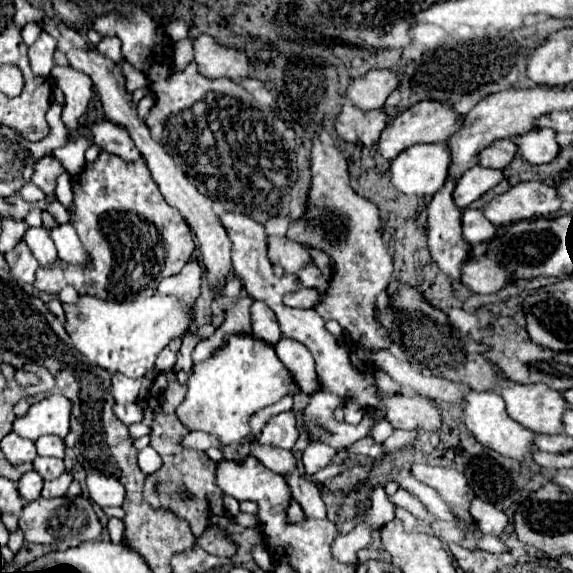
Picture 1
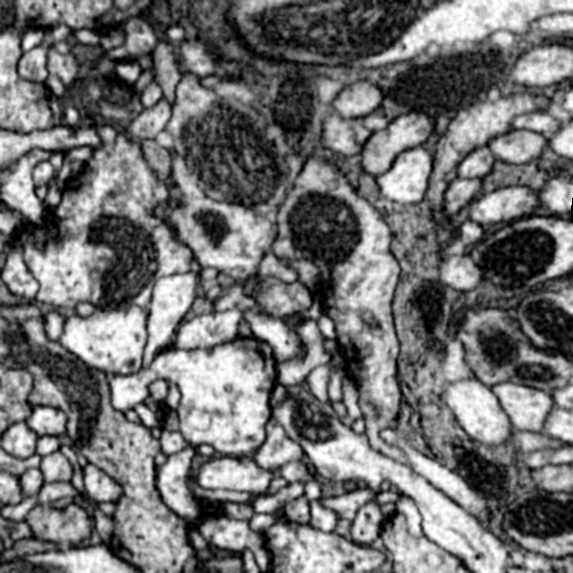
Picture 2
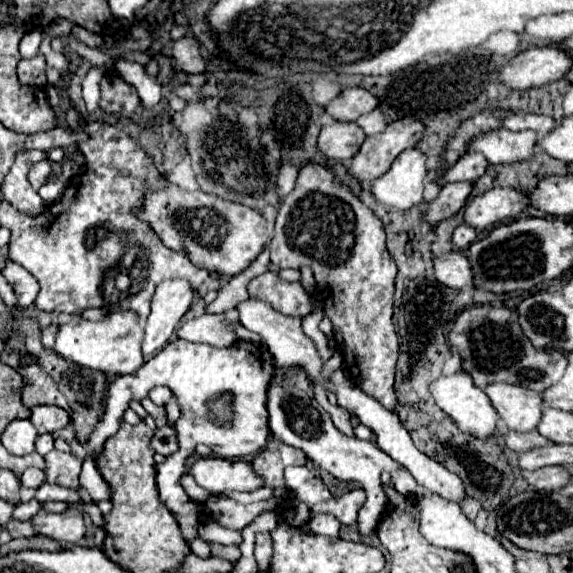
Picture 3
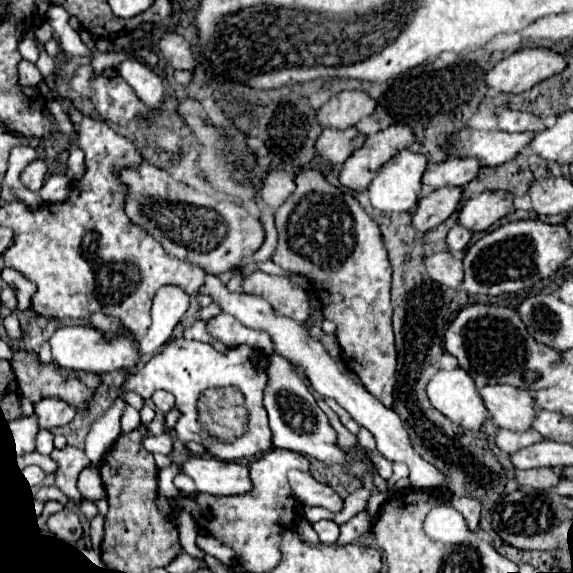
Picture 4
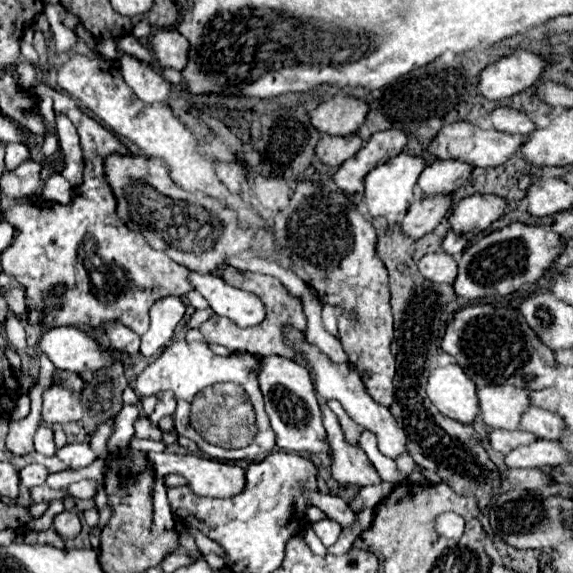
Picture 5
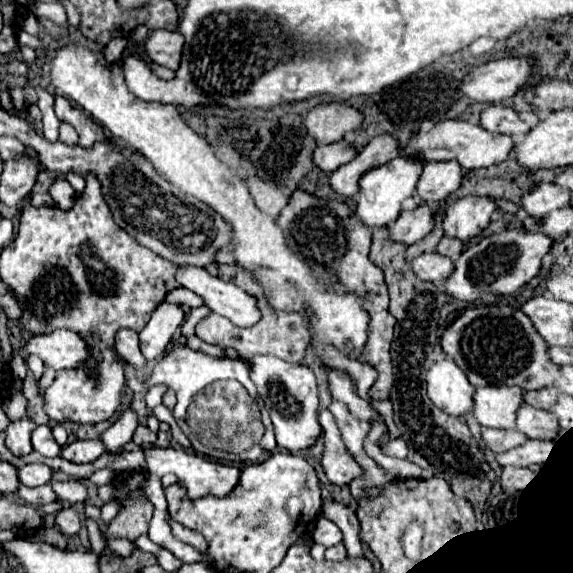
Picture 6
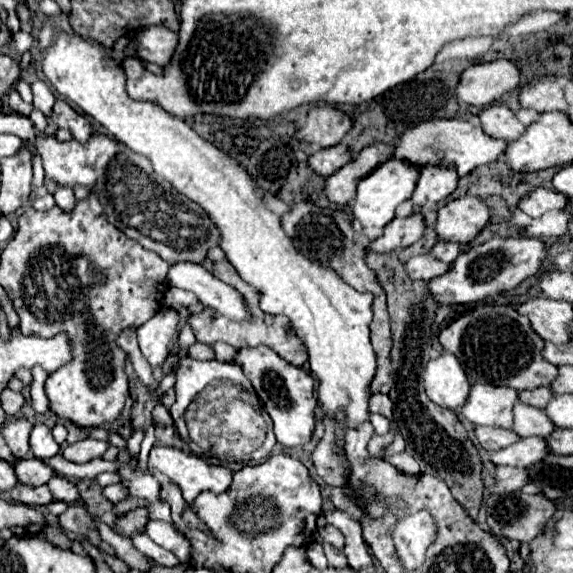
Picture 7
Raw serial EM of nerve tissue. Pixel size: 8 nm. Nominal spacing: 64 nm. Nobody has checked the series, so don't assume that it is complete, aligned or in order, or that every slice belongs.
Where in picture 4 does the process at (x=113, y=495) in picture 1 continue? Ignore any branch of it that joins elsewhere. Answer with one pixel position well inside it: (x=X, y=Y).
(x=91, y=487)

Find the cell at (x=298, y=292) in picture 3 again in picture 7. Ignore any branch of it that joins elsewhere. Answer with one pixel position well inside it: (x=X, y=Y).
(x=273, y=331)

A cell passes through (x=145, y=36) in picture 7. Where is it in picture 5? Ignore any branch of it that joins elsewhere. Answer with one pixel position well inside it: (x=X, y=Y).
(x=170, y=47)

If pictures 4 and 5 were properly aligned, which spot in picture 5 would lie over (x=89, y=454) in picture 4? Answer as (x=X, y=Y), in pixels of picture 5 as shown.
(x=89, y=454)

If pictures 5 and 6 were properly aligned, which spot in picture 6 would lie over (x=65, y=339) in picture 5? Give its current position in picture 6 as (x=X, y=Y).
(x=65, y=339)

